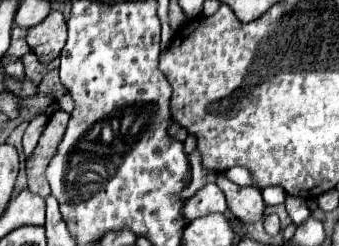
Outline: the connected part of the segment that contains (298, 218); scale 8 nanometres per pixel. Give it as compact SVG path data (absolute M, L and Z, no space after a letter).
M287 196L285 204L287 204L287 212L292 222L297 226L302 224L311 214L303 198L297 198L297 196Z

